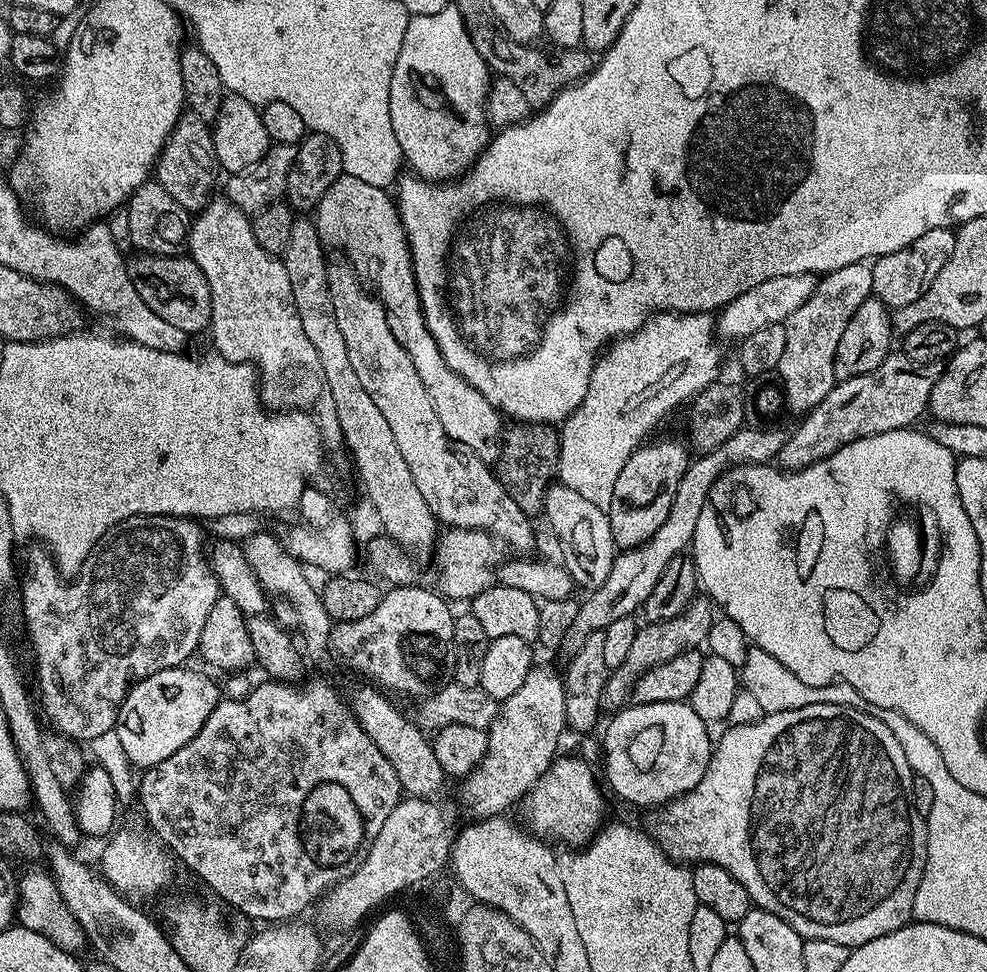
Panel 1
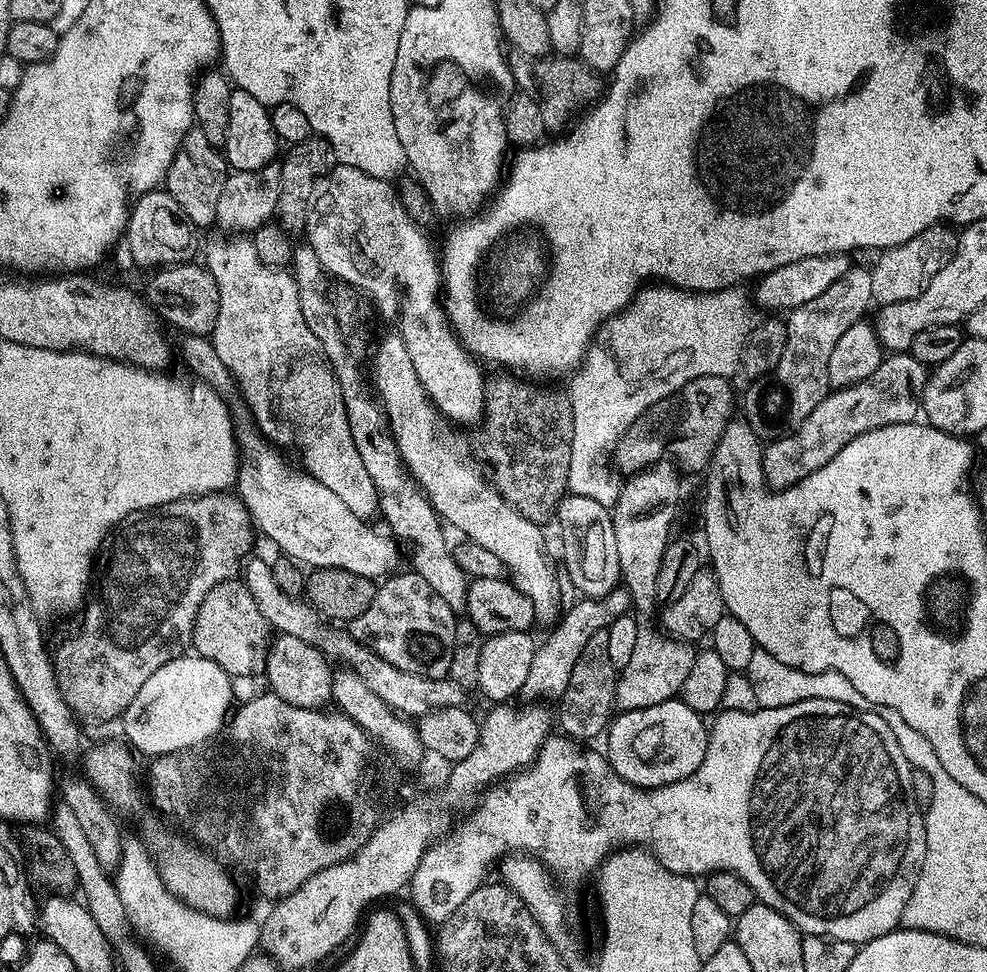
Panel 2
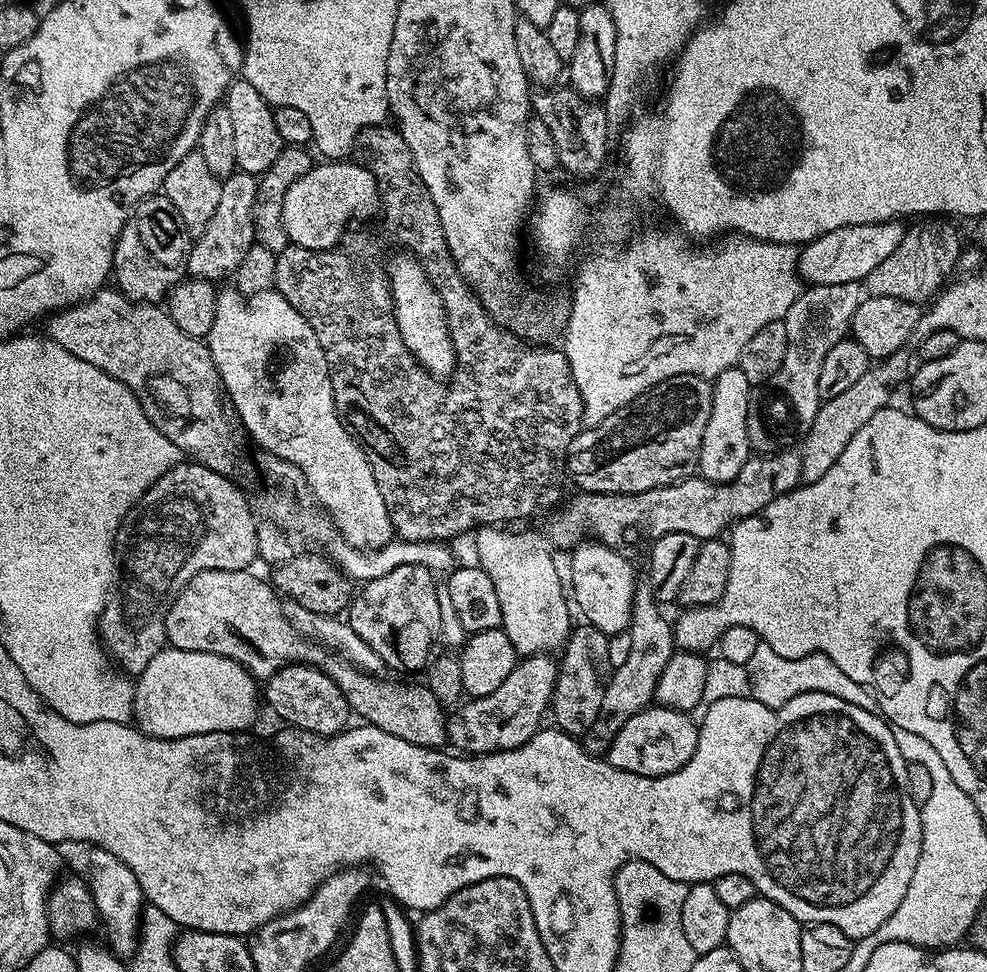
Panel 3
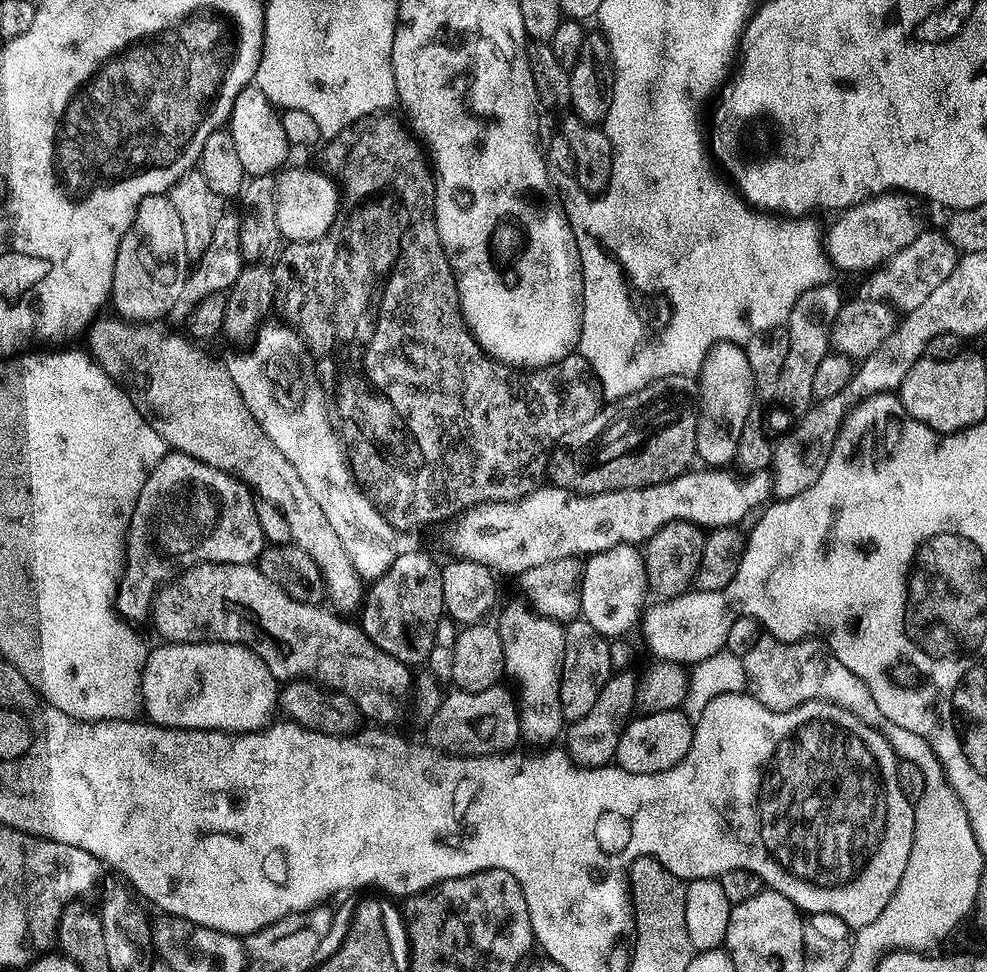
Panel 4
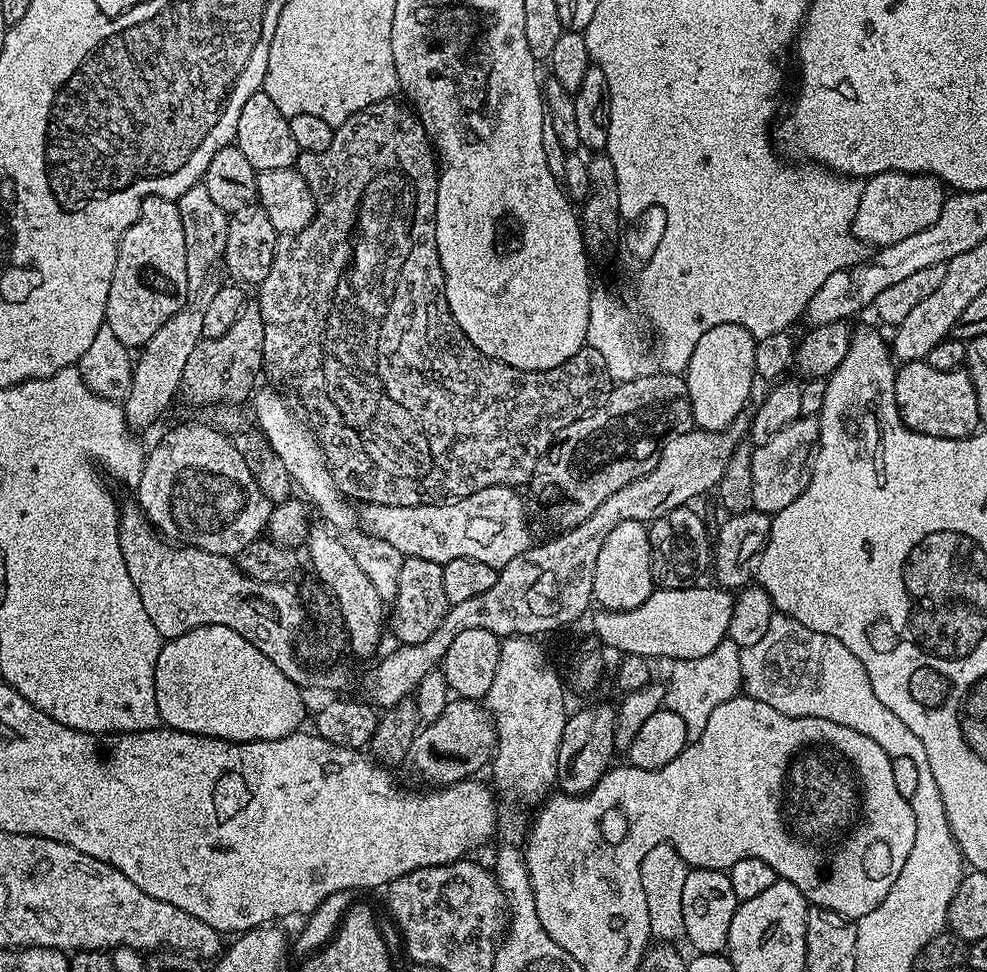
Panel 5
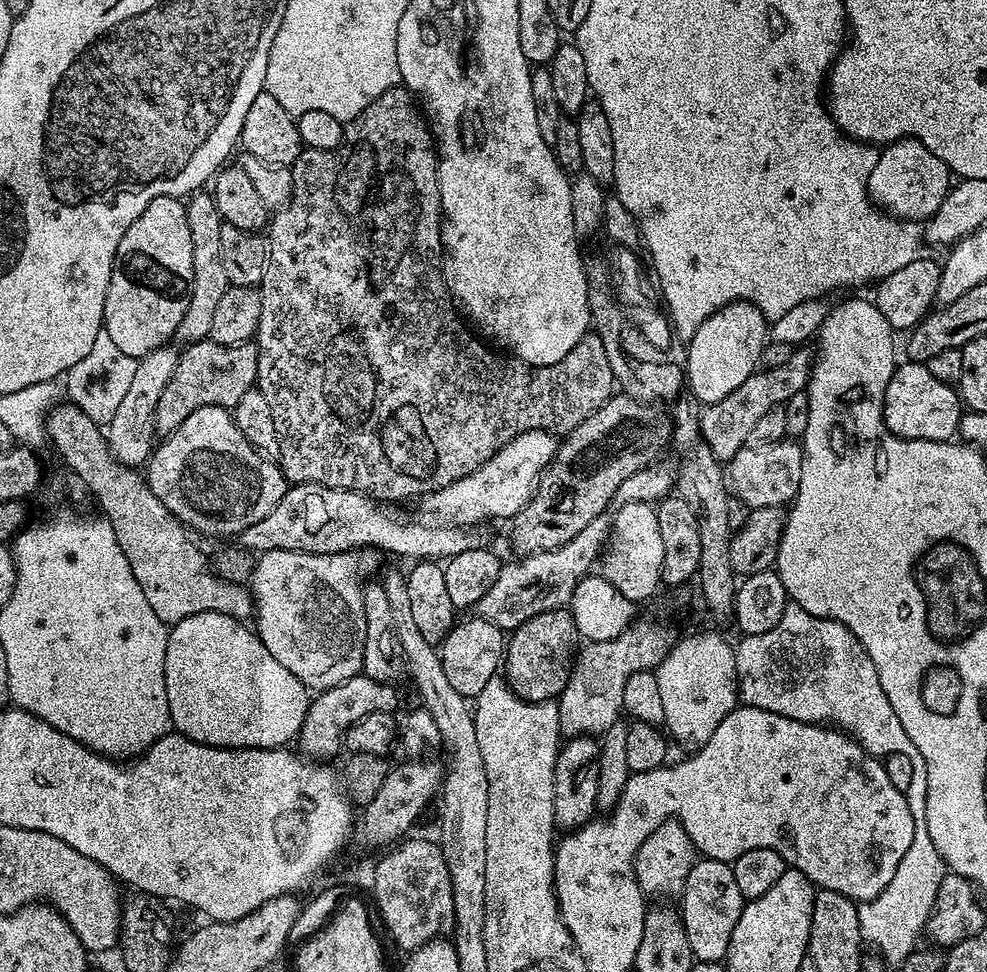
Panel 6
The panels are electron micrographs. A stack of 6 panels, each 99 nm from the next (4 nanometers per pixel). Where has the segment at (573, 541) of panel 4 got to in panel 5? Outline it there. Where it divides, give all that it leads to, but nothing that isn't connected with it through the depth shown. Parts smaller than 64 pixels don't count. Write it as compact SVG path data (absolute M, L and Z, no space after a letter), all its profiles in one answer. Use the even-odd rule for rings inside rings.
M491 484L489 488L443 504L360 504L358 524L367 535L390 542L390 546L394 546L394 550L406 558L430 558L430 562L442 565L454 558L470 558L474 562L486 562L486 566L499 570L510 562L510 558L518 558L518 554L534 543L532 532L528 529L525 501L523 504L512 492L515 491L511 487Z

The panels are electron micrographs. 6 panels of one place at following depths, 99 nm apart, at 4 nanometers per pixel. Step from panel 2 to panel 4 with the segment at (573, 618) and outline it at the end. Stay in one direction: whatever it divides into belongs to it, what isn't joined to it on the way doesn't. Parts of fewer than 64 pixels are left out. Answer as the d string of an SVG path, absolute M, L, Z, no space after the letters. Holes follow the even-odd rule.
M504 686L481 692L452 690L445 695L426 727L427 743L440 752L454 756L499 756L521 743L520 714L517 701Z

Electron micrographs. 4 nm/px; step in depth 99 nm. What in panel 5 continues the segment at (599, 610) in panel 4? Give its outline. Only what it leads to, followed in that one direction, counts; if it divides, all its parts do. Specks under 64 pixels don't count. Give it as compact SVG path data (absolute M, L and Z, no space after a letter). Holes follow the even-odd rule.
M632 519L620 522L610 532L598 554L592 587L595 603L600 604L598 606L605 611L625 612L626 609L640 606L655 588L647 525L643 521Z

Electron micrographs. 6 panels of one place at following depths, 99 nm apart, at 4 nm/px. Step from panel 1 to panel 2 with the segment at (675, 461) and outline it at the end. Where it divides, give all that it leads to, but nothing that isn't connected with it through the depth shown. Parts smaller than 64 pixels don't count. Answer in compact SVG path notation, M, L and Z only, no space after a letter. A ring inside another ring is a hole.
M657 462L643 472L629 475L621 483L618 502L610 509L610 535L617 548L622 587L637 613L655 613L658 608L658 566L662 566L662 554L673 535L672 523L676 520L676 507L680 504L679 478L677 469L671 463Z

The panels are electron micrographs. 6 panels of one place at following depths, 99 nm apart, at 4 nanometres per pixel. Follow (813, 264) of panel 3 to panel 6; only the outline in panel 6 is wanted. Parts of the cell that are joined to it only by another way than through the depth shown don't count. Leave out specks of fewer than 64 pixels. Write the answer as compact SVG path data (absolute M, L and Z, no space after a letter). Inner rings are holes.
M908 137L895 140L877 155L874 170L870 170L868 194L883 211L901 219L922 222L931 219L942 206L952 189L950 179L948 164L916 139Z

